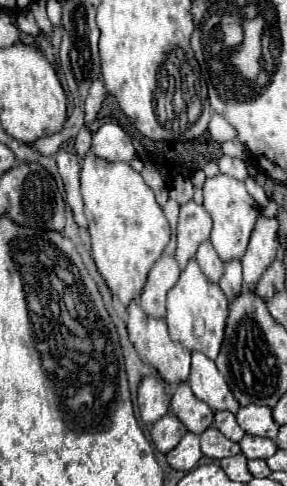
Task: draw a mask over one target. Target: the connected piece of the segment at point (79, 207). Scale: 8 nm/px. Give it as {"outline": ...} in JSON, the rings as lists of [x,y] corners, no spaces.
{"outline":[[[65,150],[57,152],[57,166],[59,166],[59,174],[63,178],[65,184],[65,192],[67,192],[67,204],[73,210],[73,218],[75,224],[81,228],[87,228],[87,220],[83,214],[83,200],[81,200],[81,192],[79,192],[79,164],[77,164],[77,156],[69,154]]]}

